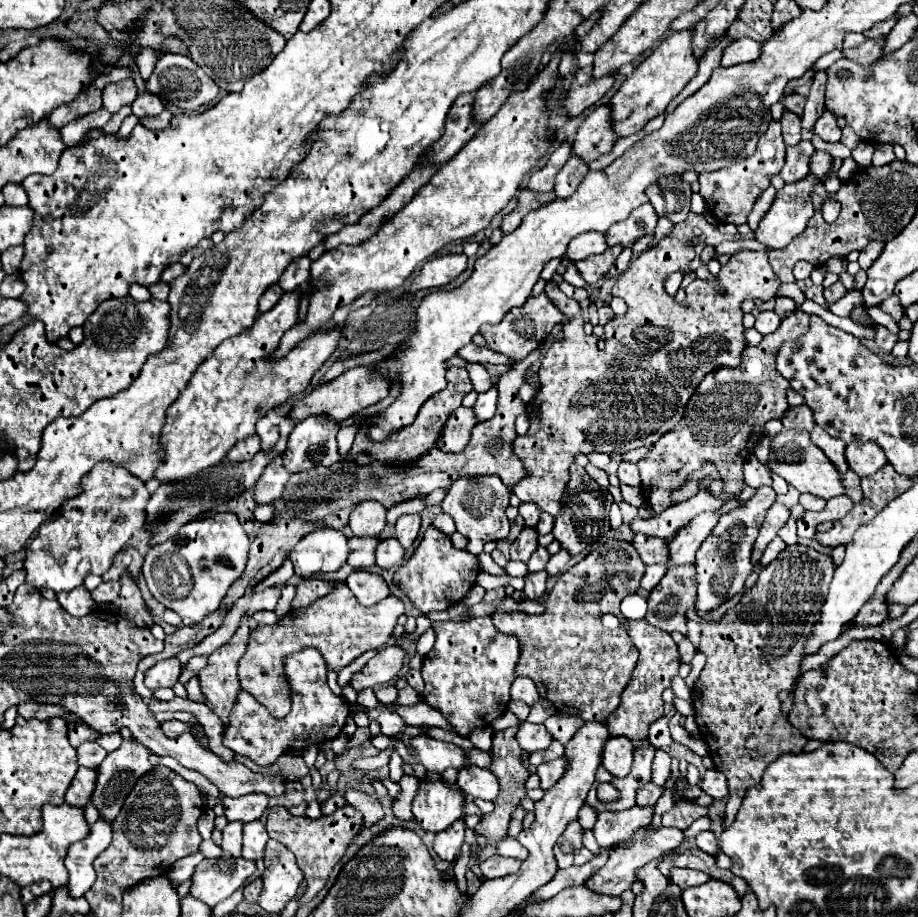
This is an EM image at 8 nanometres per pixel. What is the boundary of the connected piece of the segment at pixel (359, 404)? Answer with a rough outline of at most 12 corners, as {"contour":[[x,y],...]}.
{"contour":[[354,367],[294,399],[294,423],[344,421],[382,401],[388,381]]}

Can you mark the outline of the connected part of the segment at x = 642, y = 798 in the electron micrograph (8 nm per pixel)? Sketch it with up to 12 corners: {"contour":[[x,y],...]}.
{"contour":[[648,783],[636,793],[636,805],[654,805],[662,787]]}

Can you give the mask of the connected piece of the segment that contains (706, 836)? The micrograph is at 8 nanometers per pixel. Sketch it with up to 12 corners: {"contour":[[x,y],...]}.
{"contour":[[712,831],[698,833],[698,849],[716,855],[718,839]]}

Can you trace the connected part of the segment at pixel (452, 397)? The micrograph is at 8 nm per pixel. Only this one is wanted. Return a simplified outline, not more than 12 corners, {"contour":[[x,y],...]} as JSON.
{"contour":[[450,367],[448,385],[416,421],[374,443],[364,427],[350,459],[404,465],[432,449],[450,413],[472,391],[468,371]]}

